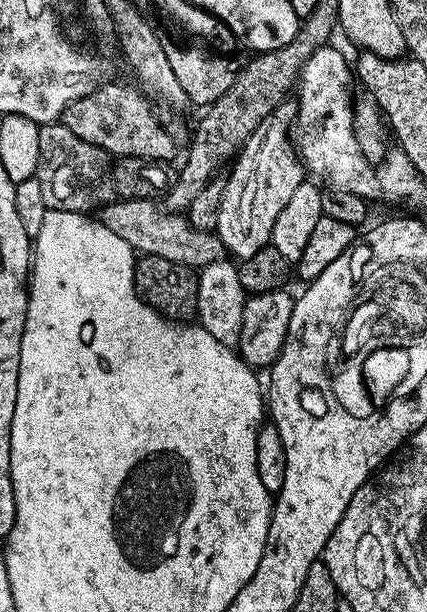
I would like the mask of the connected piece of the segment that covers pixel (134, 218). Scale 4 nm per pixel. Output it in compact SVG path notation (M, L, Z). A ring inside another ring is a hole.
M146 198L116 200L103 207L101 221L109 232L117 232L131 249L143 256L163 258L183 268L202 268L224 257L223 241L210 230L193 228L190 217L166 208L158 210L154 201Z

